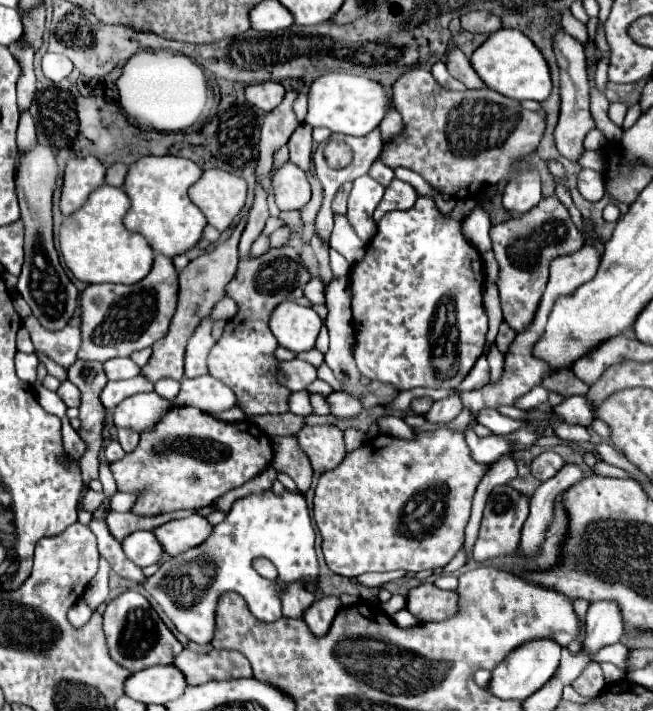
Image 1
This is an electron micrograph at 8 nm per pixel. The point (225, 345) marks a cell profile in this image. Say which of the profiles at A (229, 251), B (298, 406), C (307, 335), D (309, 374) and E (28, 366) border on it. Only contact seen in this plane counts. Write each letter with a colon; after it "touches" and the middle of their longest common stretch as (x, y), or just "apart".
A: touches (232, 279)
B: touches (288, 401)
C: touches (269, 326)
D: touches (278, 381)
E: apart

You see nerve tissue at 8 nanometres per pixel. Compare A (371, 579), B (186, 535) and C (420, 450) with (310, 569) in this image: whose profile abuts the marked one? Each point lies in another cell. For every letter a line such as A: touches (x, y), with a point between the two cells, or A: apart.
A: apart
B: touches (197, 546)
C: touches (313, 522)

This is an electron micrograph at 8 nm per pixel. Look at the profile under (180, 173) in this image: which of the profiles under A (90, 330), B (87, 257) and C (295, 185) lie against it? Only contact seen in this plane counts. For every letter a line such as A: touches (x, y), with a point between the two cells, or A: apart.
A: touches (164, 254)
B: touches (130, 229)
C: apart

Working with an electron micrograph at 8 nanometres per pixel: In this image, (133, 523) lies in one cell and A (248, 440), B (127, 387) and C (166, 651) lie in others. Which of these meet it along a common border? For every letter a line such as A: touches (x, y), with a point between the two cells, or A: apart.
A: touches (162, 513)
B: apart
C: apart

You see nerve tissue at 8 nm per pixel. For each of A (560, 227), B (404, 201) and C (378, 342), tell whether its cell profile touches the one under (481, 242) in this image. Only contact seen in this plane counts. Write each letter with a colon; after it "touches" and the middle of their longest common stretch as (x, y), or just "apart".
A: touches (489, 236)
B: apart
C: touches (467, 238)

